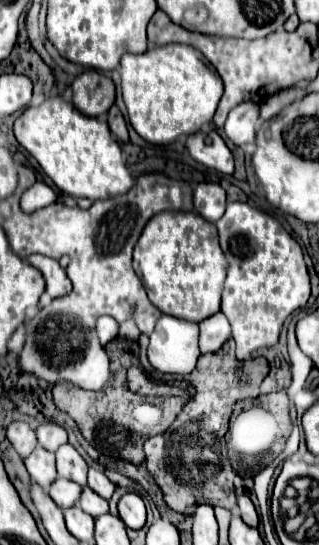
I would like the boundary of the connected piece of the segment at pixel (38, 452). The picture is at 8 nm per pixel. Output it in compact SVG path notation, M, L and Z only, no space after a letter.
M40 446L24 460L26 468L28 468L28 474L32 476L32 480L42 486L44 490L56 480L58 472L56 472L56 458L52 452L46 452L42 450Z

